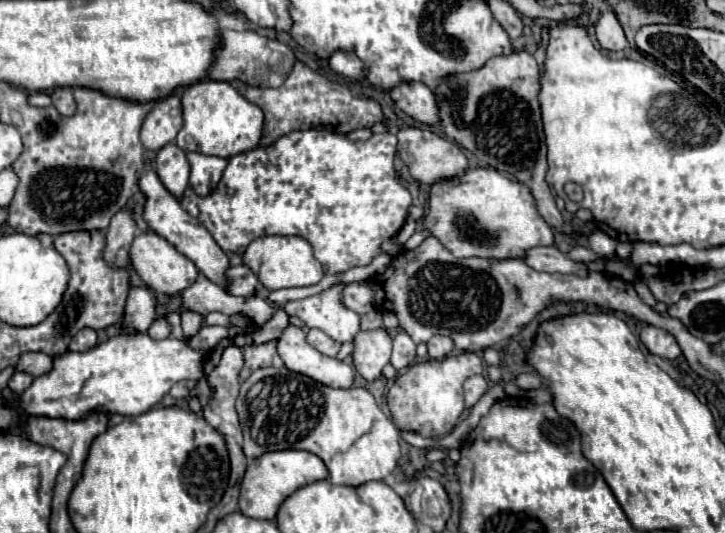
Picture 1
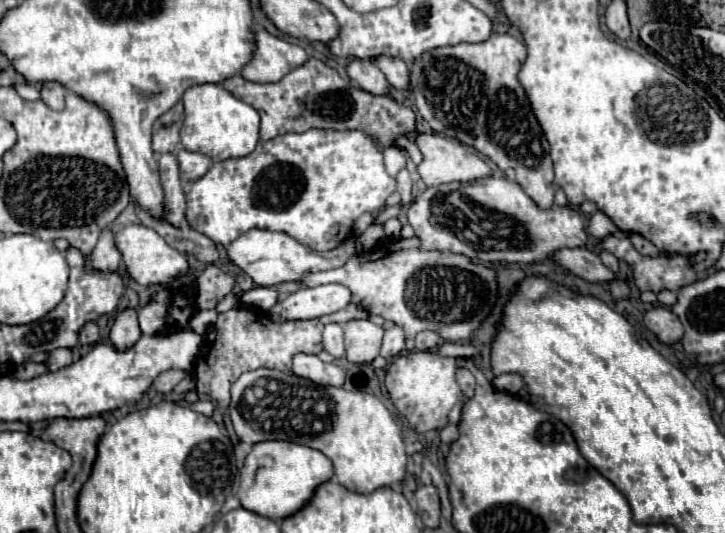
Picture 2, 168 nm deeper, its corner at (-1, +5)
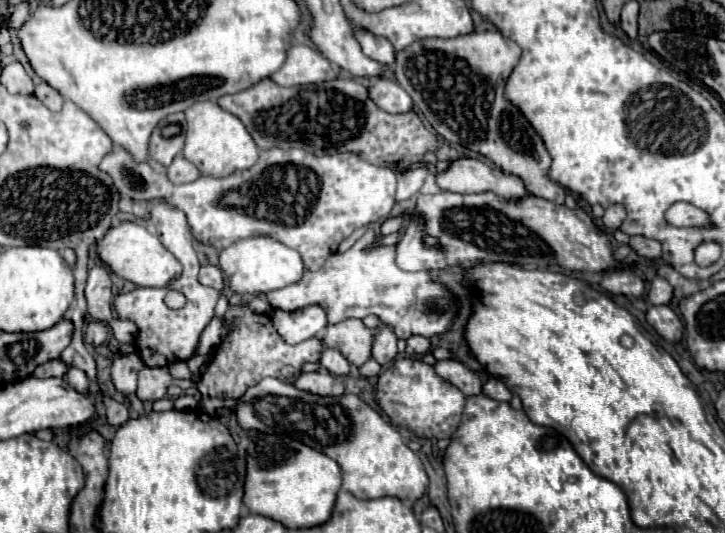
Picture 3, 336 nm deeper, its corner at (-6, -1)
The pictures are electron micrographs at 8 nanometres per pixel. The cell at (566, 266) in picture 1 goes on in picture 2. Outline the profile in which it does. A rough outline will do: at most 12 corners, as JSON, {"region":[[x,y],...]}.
{"region":[[587,248],[559,250],[555,262],[587,282],[615,274]]}

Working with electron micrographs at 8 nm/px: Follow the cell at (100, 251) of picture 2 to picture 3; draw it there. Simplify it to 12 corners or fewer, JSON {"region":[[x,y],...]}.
{"region":[[94,266],[86,282],[88,314],[110,322],[110,270]]}

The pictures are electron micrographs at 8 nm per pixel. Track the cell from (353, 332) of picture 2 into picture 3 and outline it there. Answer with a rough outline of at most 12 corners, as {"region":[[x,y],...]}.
{"region":[[354,318],[328,326],[324,346],[354,366],[372,358],[374,330]]}

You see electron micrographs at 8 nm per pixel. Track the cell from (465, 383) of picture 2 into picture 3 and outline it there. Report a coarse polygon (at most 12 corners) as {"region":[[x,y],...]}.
{"region":[[440,360],[438,376],[466,396],[482,392],[480,378],[456,360]]}

